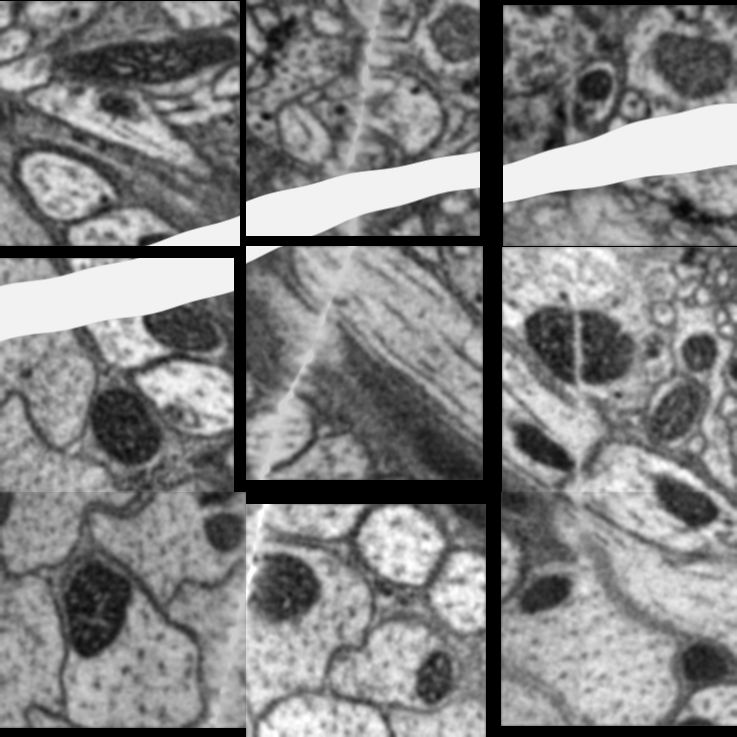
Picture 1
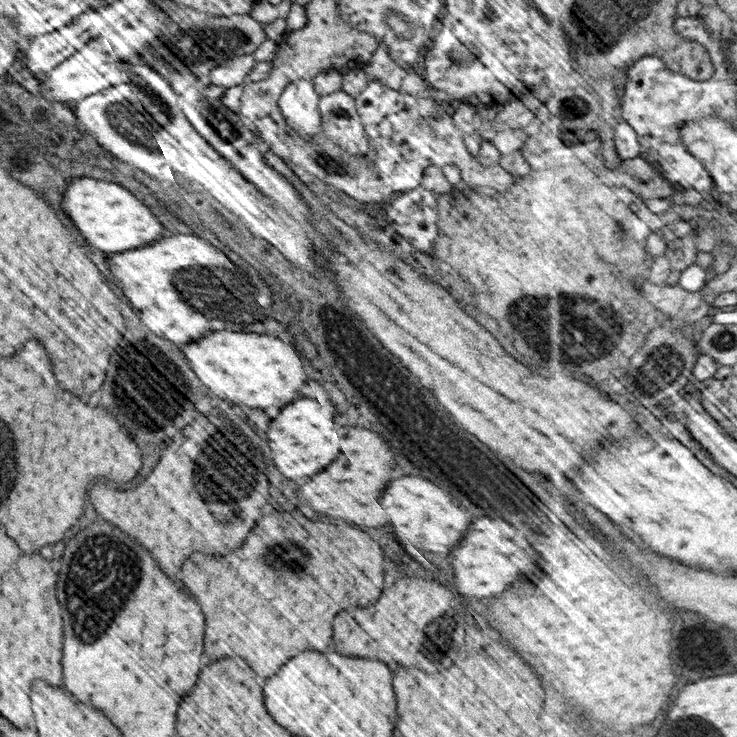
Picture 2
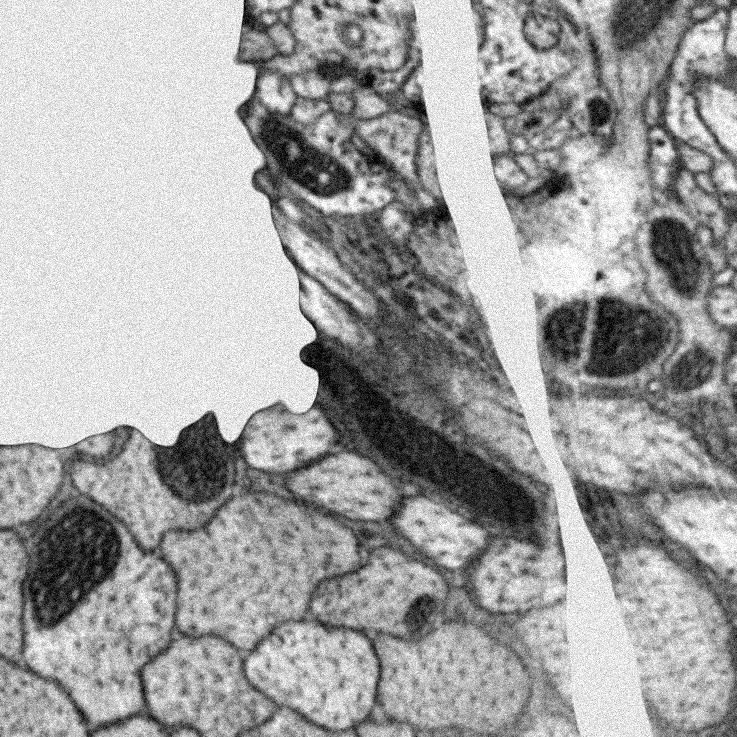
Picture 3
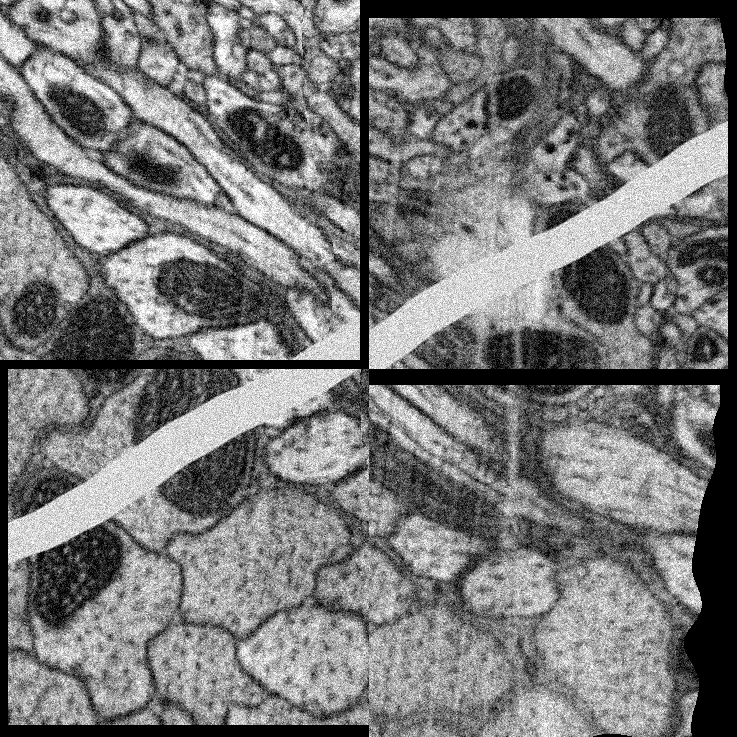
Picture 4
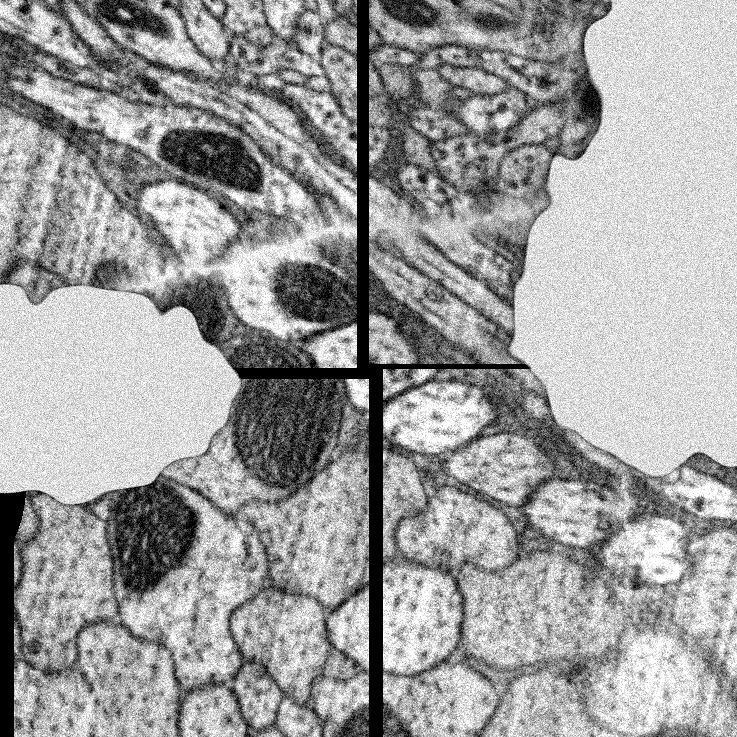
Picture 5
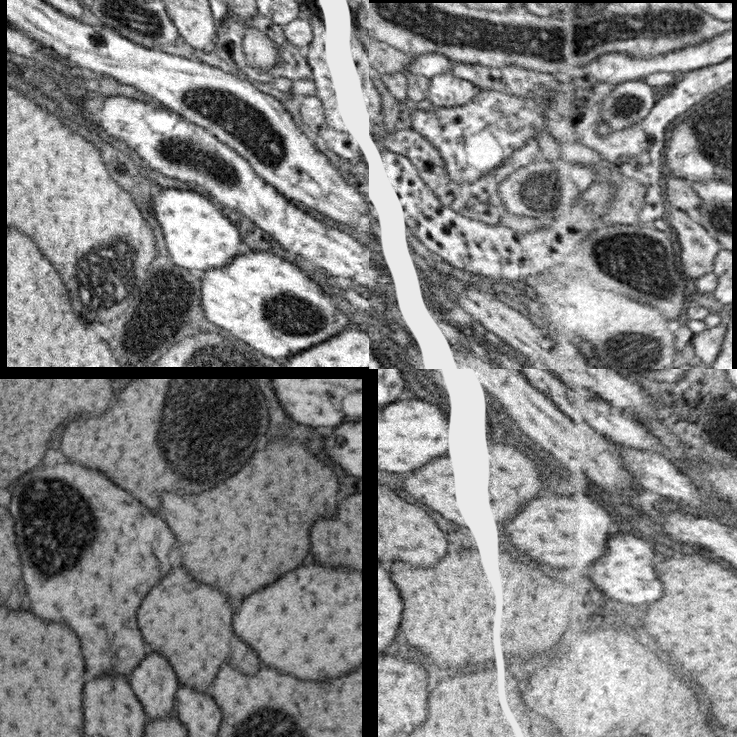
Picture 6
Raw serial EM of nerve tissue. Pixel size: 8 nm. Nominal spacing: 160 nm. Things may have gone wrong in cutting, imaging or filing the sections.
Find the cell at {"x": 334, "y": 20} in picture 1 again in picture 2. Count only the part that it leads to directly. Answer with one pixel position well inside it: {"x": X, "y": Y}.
{"x": 366, "y": 1}

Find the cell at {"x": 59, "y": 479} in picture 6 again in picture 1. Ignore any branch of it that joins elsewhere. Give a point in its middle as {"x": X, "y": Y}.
{"x": 129, "y": 677}

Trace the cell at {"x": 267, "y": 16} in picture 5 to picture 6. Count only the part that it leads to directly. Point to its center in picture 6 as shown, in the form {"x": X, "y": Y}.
{"x": 272, "y": 0}

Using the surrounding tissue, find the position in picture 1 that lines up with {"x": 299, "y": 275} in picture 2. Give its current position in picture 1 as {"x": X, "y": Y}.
{"x": 303, "y": 311}

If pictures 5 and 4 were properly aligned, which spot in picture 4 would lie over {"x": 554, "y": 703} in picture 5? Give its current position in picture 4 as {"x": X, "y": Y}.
{"x": 440, "y": 732}

